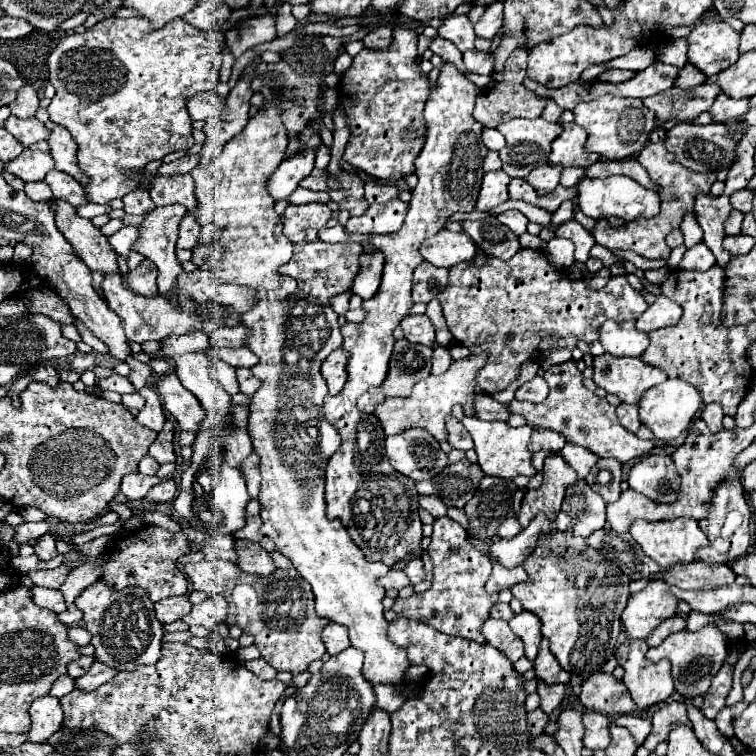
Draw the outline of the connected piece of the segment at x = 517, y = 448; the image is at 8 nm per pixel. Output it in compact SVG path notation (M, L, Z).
M461 406L453 408L453 416L465 426L465 430L471 434L473 442L475 442L475 452L481 464L481 470L487 476L499 476L499 478L515 478L519 474L523 476L535 476L537 470L531 464L531 452L529 452L529 442L531 442L531 434L533 428L531 426L519 426L513 428L507 422L483 422L475 416L465 416Z

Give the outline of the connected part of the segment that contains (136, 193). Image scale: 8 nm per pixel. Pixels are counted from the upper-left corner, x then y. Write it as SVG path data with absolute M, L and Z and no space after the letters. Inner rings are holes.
M137 186L133 192L123 196L125 212L127 214L145 214L153 210L153 202L149 198L149 192L143 186Z

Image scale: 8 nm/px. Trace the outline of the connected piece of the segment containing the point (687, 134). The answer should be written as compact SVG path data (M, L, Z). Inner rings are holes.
M681 122L667 132L665 144L667 144L667 150L673 152L683 166L695 172L719 172L719 170L731 168L731 164L737 160L737 150L735 150L737 142L727 132L727 126L719 122L713 122L707 126Z

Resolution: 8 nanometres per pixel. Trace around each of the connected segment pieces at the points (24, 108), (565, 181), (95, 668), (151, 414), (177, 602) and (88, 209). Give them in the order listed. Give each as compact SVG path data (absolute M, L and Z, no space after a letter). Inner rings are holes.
M27 84L25 88L21 88L17 100L13 100L13 102L9 104L13 116L23 118L23 120L25 120L25 118L33 118L35 112L37 112L37 106L39 106L37 92L35 92L35 88L29 86L29 84Z
M577 166L565 168L563 174L561 174L561 186L573 188L581 176L585 176L585 168L577 168Z
M95 660L95 662L93 662L93 666L89 668L89 672L75 680L75 686L77 686L77 688L81 688L81 690L85 690L85 692L91 692L91 690L99 688L101 684L105 684L105 682L113 680L117 674L119 674L119 672L117 672L115 668L111 668L111 666L101 664L101 662L97 662L97 660Z
M143 386L139 390L139 394L145 398L145 408L137 414L137 422L141 422L143 426L159 432L163 428L163 424L165 424L165 414L163 414L159 394L151 386Z
M187 594L171 596L171 598L165 598L155 604L155 614L161 624L171 624L171 622L183 618L185 614L189 614L189 610L191 610L191 602L189 602Z
M87 202L85 206L79 206L75 208L79 216L85 216L85 218L93 218L93 216L99 216L99 214L109 214L111 212L111 206L109 204L93 204L93 202Z

